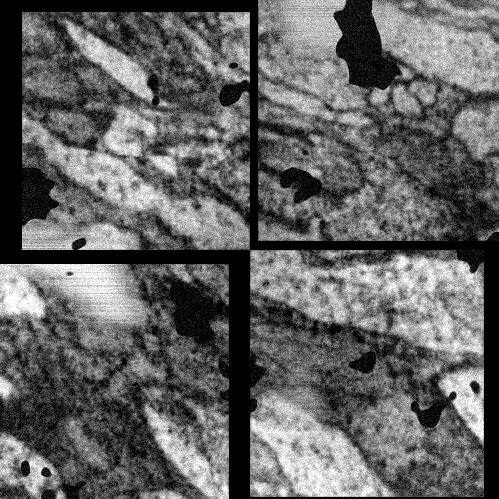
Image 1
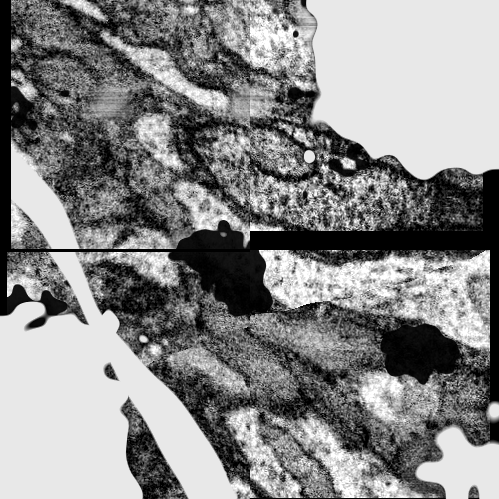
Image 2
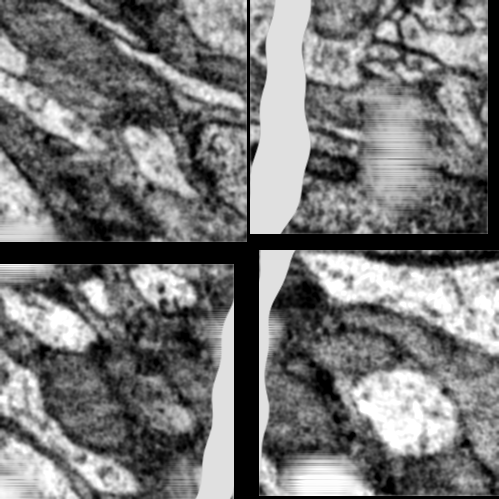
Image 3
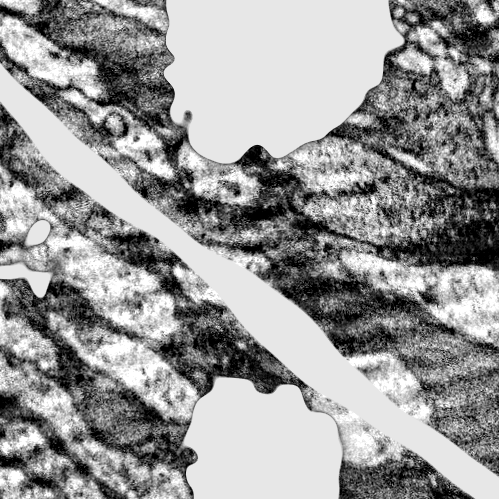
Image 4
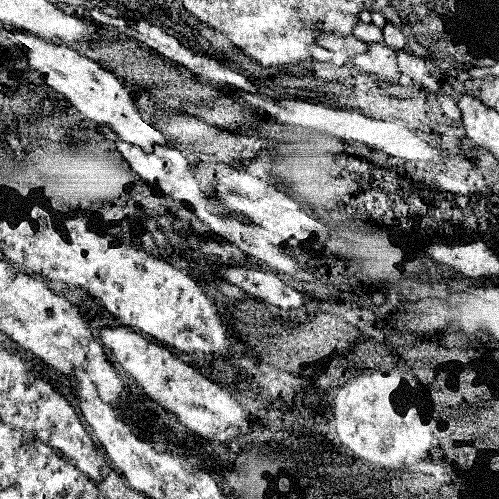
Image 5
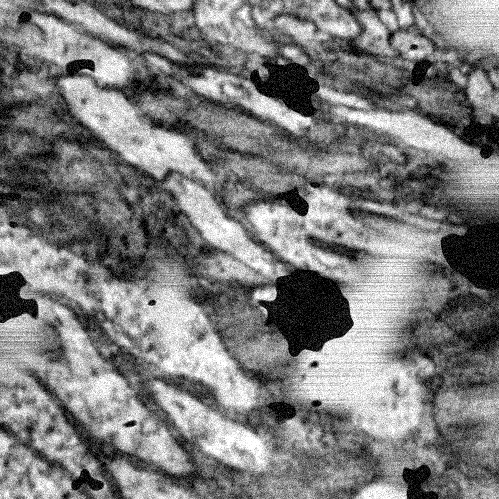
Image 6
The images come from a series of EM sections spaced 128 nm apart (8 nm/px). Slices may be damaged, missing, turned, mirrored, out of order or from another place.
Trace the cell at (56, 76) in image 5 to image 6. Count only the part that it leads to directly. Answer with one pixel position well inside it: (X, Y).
(124, 128)

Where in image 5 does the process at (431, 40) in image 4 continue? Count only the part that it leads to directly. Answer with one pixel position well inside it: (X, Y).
(394, 38)

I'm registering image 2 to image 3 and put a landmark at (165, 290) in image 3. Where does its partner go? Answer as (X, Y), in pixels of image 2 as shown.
(195, 279)

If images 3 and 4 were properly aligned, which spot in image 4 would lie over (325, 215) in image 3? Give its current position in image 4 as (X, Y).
(328, 212)

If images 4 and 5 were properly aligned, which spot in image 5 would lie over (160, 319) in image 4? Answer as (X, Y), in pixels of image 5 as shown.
(178, 317)

